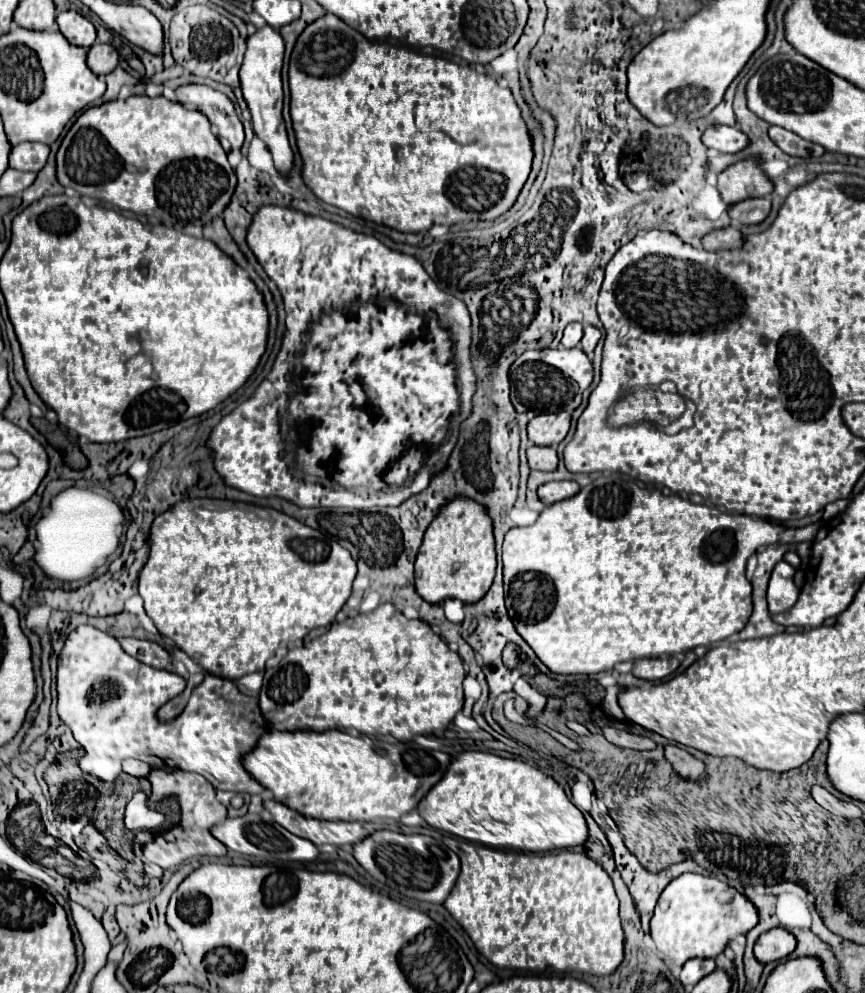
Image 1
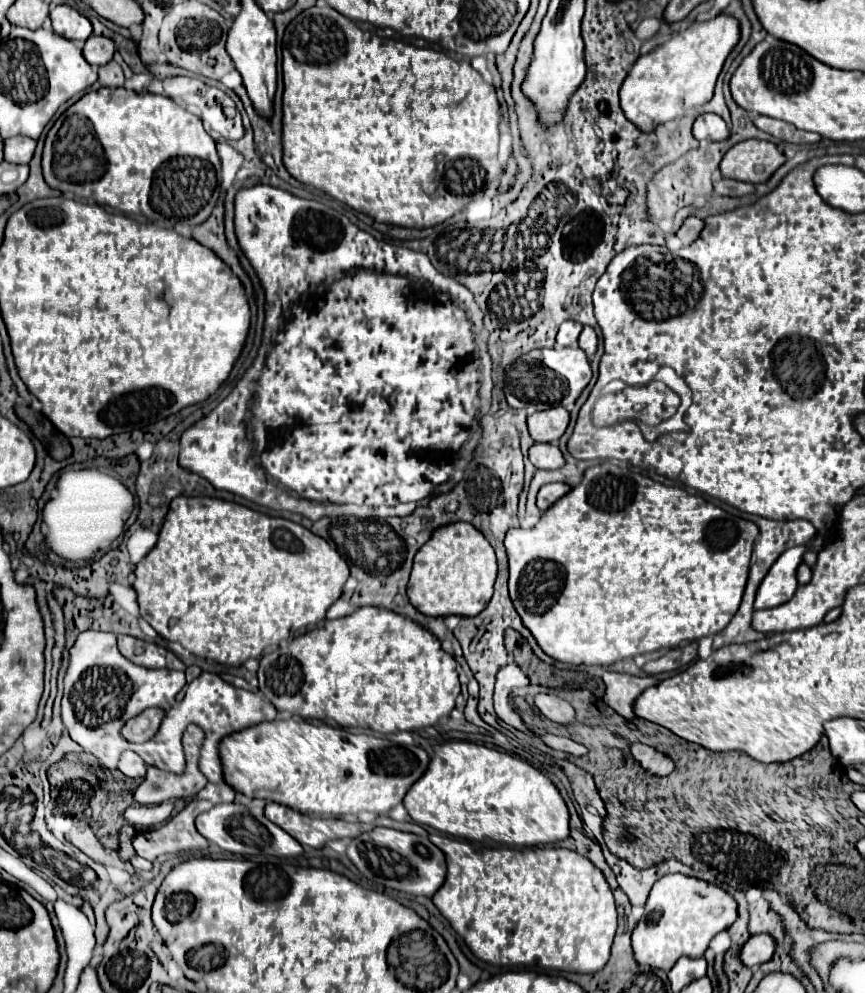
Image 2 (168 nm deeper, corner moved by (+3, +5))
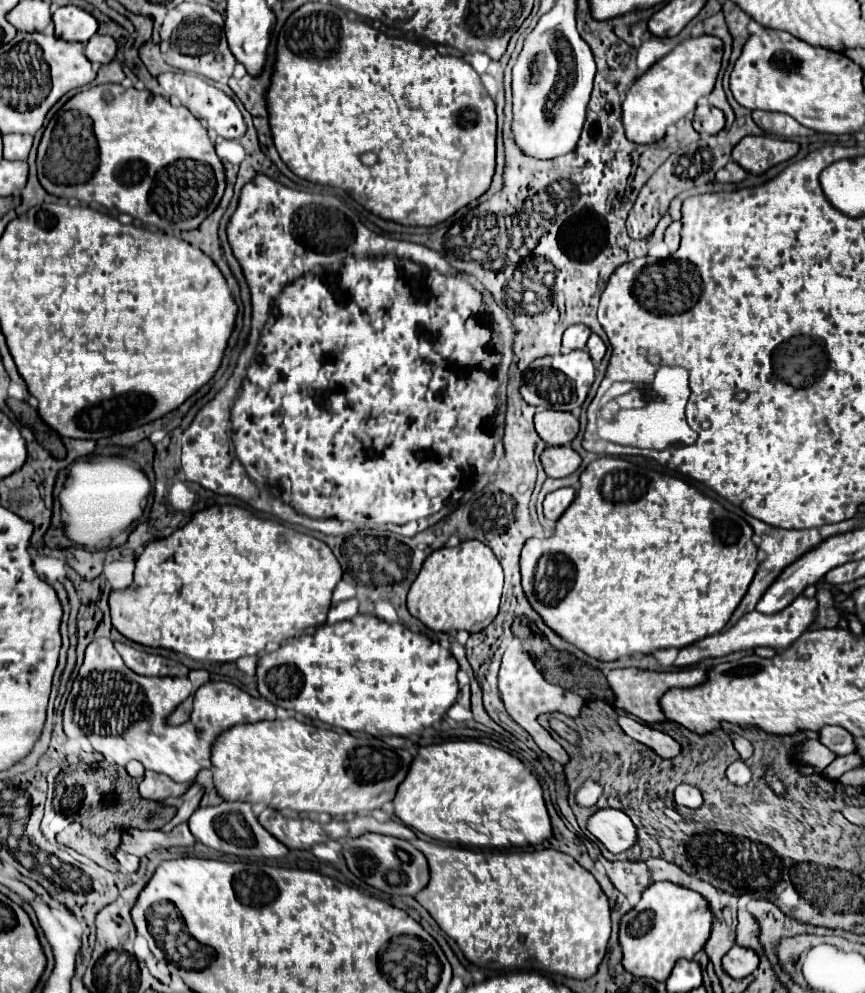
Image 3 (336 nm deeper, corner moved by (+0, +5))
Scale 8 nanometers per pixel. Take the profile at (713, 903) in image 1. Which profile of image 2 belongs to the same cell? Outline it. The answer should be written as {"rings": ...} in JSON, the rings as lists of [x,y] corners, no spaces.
{"rings":[[[689,875],[661,877],[647,899],[645,915],[637,923],[631,941],[635,959],[641,965],[669,971],[681,955],[701,957],[711,939],[733,925],[737,919],[737,901],[721,887]]]}

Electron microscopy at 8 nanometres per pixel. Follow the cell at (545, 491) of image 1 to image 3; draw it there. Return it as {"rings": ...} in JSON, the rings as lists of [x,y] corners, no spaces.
{"rings":[[[572,487],[566,489],[556,489],[552,491],[546,499],[544,499],[544,515],[550,521],[558,521],[560,515],[570,507],[570,503],[574,501],[576,491]]]}

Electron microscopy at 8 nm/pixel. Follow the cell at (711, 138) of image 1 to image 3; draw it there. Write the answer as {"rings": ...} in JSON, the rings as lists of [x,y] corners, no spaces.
{"rings":[[[698,105],[692,123],[698,133],[706,131],[706,133],[716,135],[718,131],[724,129],[724,113],[716,107],[710,107],[710,105]]]}

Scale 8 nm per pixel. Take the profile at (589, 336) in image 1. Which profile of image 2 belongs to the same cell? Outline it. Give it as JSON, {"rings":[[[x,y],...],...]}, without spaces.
{"rings":[[[583,327],[581,335],[579,335],[579,347],[587,353],[587,357],[591,357],[597,349],[597,335],[593,331],[593,327]]]}

